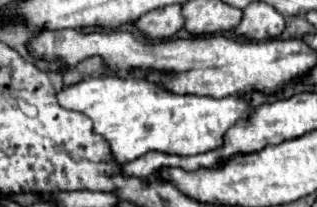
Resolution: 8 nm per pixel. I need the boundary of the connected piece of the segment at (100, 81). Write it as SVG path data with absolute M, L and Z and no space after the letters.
M95 76L79 84L67 86L57 94L67 110L77 110L93 120L93 128L101 134L119 164L131 162L147 152L165 152L177 156L193 156L223 146L225 132L239 120L247 120L253 112L251 104L241 96L221 100L201 98L193 94L173 94L159 82L143 76Z

